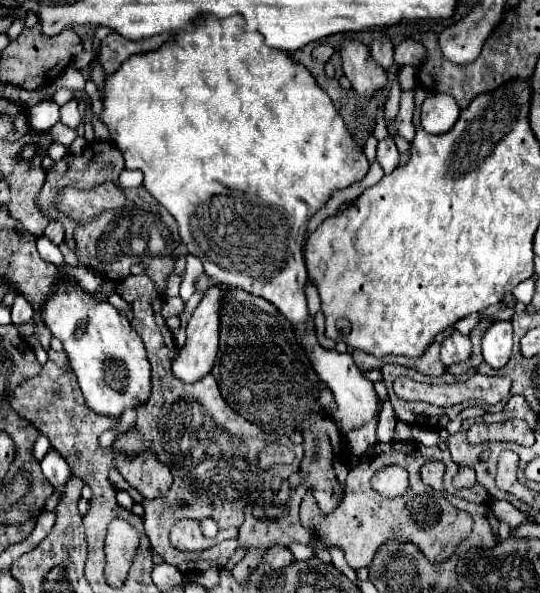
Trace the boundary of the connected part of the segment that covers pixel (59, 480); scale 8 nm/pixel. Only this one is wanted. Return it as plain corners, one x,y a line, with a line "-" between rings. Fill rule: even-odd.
50,447
50,451
46,453
46,457
42,459
42,473
44,473
44,477
54,485
54,487
58,487
60,491
64,491
64,485
66,485
66,481
68,481
68,477
70,477
70,467
68,467
68,463
64,461
64,457
54,449
54,447

